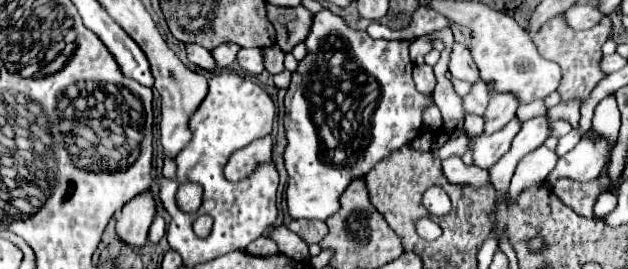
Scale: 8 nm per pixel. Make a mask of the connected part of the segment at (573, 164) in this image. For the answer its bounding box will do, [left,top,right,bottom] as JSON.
[545,137,607,187]

